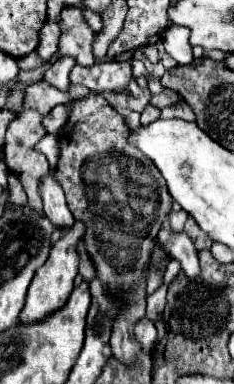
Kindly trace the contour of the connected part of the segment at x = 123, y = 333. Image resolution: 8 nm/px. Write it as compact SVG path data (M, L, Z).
M90 93L72 101L70 107L70 117L58 133L60 159L56 165L56 179L66 193L74 219L86 225L82 241L94 263L96 277L108 293L122 291L122 297L128 301L126 309L114 319L110 345L114 357L130 365L140 351L132 329L146 311L146 271L150 253L160 227L172 211L172 197L154 163L128 143L128 125L102 95Z

